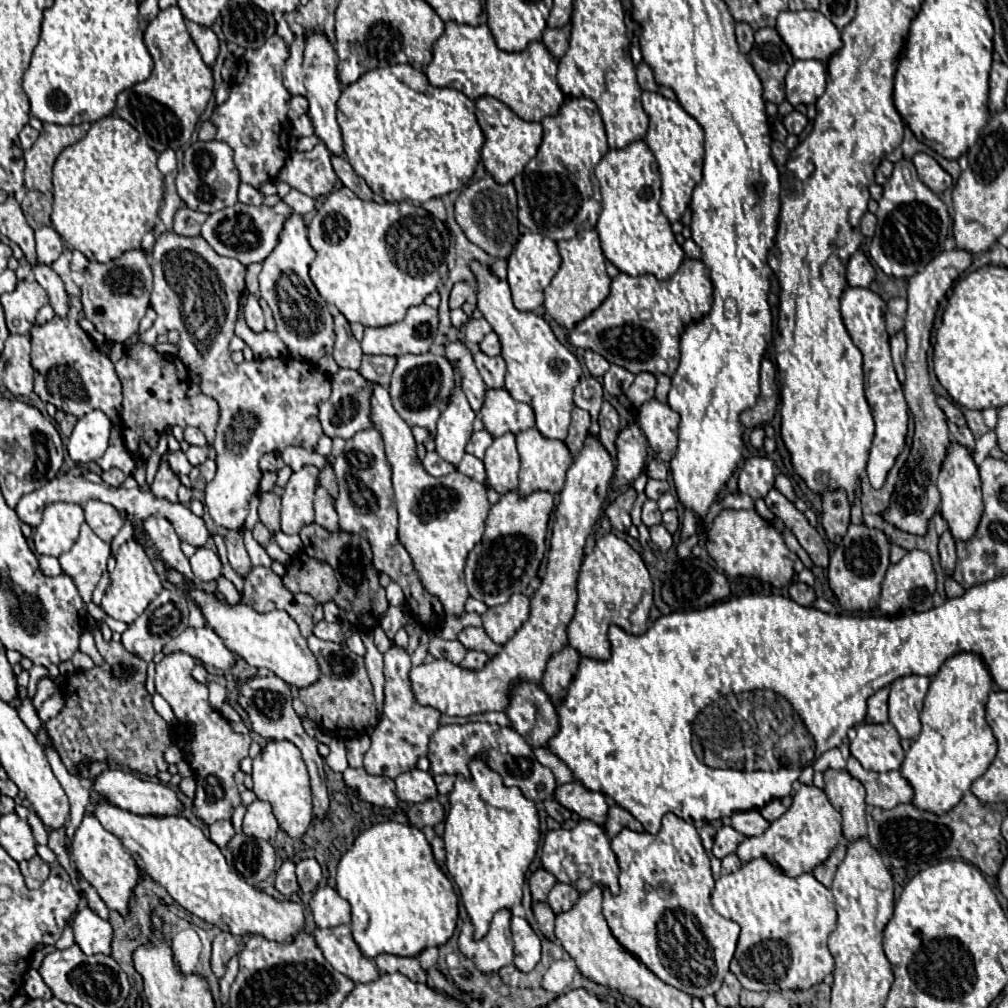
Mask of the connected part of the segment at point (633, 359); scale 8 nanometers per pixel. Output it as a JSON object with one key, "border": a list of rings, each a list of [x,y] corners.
{"border":[[[685,258],[679,270],[667,280],[659,280],[653,274],[629,276],[619,272],[611,282],[611,294],[567,332],[567,342],[573,348],[593,350],[631,374],[657,374],[657,362],[665,360],[665,374],[673,376],[679,366],[679,338],[685,324],[703,318],[711,310],[711,302],[713,284],[709,268],[701,260]]]}

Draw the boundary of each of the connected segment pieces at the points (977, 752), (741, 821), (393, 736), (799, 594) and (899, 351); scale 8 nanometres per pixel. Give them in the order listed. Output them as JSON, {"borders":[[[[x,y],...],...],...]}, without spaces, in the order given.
{"borders":[[[[959,652],[951,658],[947,658],[945,664],[935,674],[935,678],[931,680],[927,696],[923,700],[923,708],[921,708],[921,726],[923,728],[921,728],[919,736],[913,740],[909,752],[903,760],[903,766],[901,766],[901,774],[911,782],[913,790],[915,790],[913,804],[917,808],[929,810],[935,814],[949,812],[961,800],[963,792],[969,790],[971,782],[977,780],[989,768],[989,762],[993,762],[993,758],[997,754],[997,740],[985,720],[985,704],[987,704],[987,696],[989,696],[991,688],[993,688],[991,674],[989,674],[985,662],[981,660],[981,656],[973,654],[973,652]]],[[[747,810],[747,812],[737,812],[731,816],[731,826],[739,830],[745,836],[759,836],[769,828],[771,822],[767,822],[759,810]]],[[[393,646],[385,652],[385,700],[383,716],[371,734],[371,746],[365,752],[363,768],[367,774],[379,774],[397,778],[403,772],[409,772],[417,766],[417,760],[427,754],[429,738],[439,728],[439,710],[431,706],[421,706],[409,684],[411,658],[403,648]]],[[[793,582],[791,588],[789,588],[789,596],[791,596],[797,604],[801,604],[801,606],[811,606],[811,600],[815,598],[815,594],[811,594],[809,590],[811,590],[811,588],[807,588],[805,584]]],[[[897,332],[895,338],[891,338],[891,354],[893,354],[893,366],[895,366],[895,372],[897,372],[897,378],[899,382],[903,384],[905,382],[905,370],[903,370],[903,360],[905,360],[905,334],[903,332]]]]}

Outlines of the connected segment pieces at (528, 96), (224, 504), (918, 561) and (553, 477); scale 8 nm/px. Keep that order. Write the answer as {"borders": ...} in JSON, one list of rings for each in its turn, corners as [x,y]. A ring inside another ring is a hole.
{"borders":[[[[453,20],[445,22],[445,32],[433,44],[433,60],[425,68],[425,76],[433,86],[461,90],[471,100],[479,96],[499,98],[517,116],[529,122],[541,122],[545,116],[557,114],[565,100],[557,84],[557,60],[541,42],[531,42],[521,52],[499,50],[487,24],[469,26]]],[[[163,232],[157,238],[157,244],[151,252],[151,266],[153,266],[153,292],[151,292],[151,306],[157,312],[157,320],[149,330],[139,333],[139,341],[148,345],[155,345],[157,336],[167,334],[170,330],[179,332],[179,358],[189,368],[189,372],[199,374],[201,392],[213,396],[219,404],[219,424],[217,424],[217,438],[213,448],[217,452],[217,474],[205,486],[205,508],[211,514],[217,526],[227,530],[239,530],[249,514],[249,502],[259,486],[259,458],[267,452],[283,452],[287,446],[301,446],[305,450],[315,450],[317,440],[321,438],[323,430],[317,418],[317,406],[329,399],[331,384],[325,374],[313,368],[311,362],[297,362],[297,360],[251,360],[235,364],[229,354],[229,342],[235,336],[235,314],[239,309],[239,298],[245,288],[246,267],[227,256],[219,256],[201,236],[187,238],[175,232]],[[197,322],[205,326],[203,334],[197,336],[199,326],[187,324]]],[[[911,550],[897,564],[889,566],[885,580],[881,584],[879,608],[887,616],[897,616],[905,610],[913,610],[913,612],[931,610],[935,586],[937,586],[937,578],[935,578],[935,570],[933,570],[933,562],[931,562],[929,554],[921,552],[921,550]]],[[[529,428],[521,434],[517,434],[517,450],[521,458],[521,470],[519,470],[519,496],[525,498],[531,492],[547,490],[551,494],[557,494],[563,490],[565,484],[565,472],[571,466],[573,458],[569,454],[569,448],[561,440],[549,440],[539,434],[537,428]]]]}

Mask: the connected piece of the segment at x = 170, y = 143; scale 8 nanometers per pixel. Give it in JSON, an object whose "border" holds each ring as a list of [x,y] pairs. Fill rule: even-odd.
{"border":[[[179,6],[161,10],[159,16],[147,26],[145,46],[155,62],[153,72],[147,80],[119,94],[115,112],[125,118],[155,152],[163,152],[167,148],[179,150],[189,142],[199,116],[213,96],[213,74],[189,38]]]}

